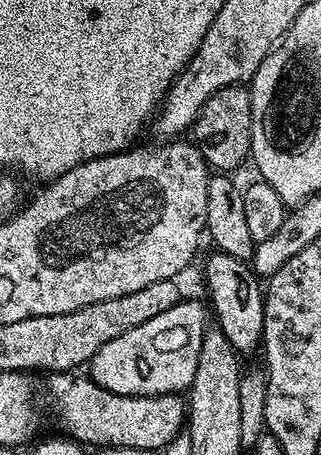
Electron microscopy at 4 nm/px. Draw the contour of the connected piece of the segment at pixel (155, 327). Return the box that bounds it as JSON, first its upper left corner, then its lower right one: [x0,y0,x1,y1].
[88,299,208,397]

